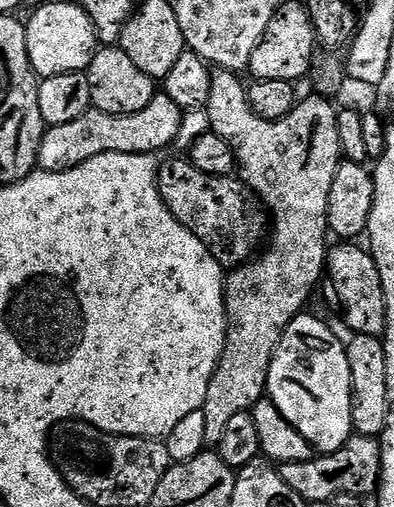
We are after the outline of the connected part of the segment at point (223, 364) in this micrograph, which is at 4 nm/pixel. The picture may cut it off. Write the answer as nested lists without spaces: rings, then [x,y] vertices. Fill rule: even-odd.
[[[219,68],[213,69],[211,73],[210,98],[206,107],[211,133],[222,136],[222,140],[226,140],[230,144],[230,148],[236,157],[240,181],[248,187],[249,191],[251,191],[261,203],[263,203],[267,213],[271,215],[270,241],[251,260],[245,262],[242,266],[235,267],[224,280],[224,307],[226,308],[226,316],[228,317],[228,335],[226,336],[226,344],[224,345],[224,351],[220,357],[220,362],[216,365],[214,376],[206,388],[206,400],[204,401],[203,408],[204,415],[206,416],[206,440],[208,441],[209,447],[216,448],[220,445],[220,441],[222,440],[222,428],[226,428],[226,423],[234,416],[238,416],[238,412],[251,411],[252,407],[259,404],[261,398],[265,397],[268,388],[268,369],[272,363],[274,352],[278,348],[278,344],[282,340],[286,328],[293,322],[296,315],[307,307],[304,305],[307,304],[308,297],[312,294],[312,289],[314,289],[319,282],[321,285],[322,279],[325,277],[328,251],[330,249],[330,241],[328,242],[328,238],[330,239],[330,231],[328,228],[328,197],[330,196],[330,188],[334,184],[334,176],[340,167],[342,155],[340,152],[340,141],[338,140],[338,120],[336,119],[338,110],[337,107],[332,107],[333,103],[329,101],[329,99],[323,96],[311,96],[312,98],[301,97],[299,101],[297,101],[296,107],[293,108],[285,118],[278,120],[277,122],[267,122],[266,120],[262,120],[262,116],[258,116],[250,108],[246,82],[243,82],[243,80],[240,79],[243,77],[241,77],[239,73]]]

